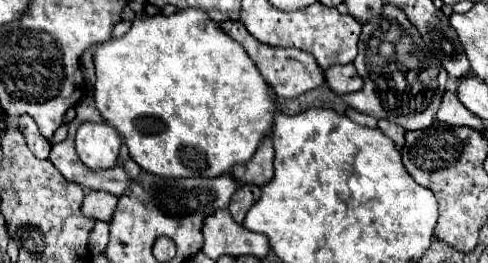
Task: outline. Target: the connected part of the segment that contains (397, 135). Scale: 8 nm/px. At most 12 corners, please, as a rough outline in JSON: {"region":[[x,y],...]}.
{"region":[[378,120],[388,138],[394,140],[398,150],[404,146],[404,128]]}

